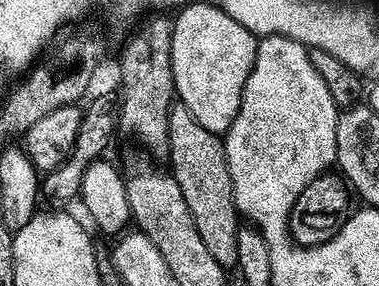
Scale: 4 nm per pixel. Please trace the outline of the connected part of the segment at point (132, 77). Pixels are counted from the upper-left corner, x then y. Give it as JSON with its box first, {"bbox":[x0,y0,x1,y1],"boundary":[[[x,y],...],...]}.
{"bbox":[119,16,177,162],"boundary":[[[153,16],[149,23],[134,36],[121,58],[121,86],[125,89],[123,94],[123,109],[119,122],[125,126],[150,150],[148,153],[154,156],[156,161],[162,162],[168,159],[169,153],[169,125],[171,124],[171,112],[177,98],[177,85],[173,75],[173,27],[174,19],[169,16]]]}

